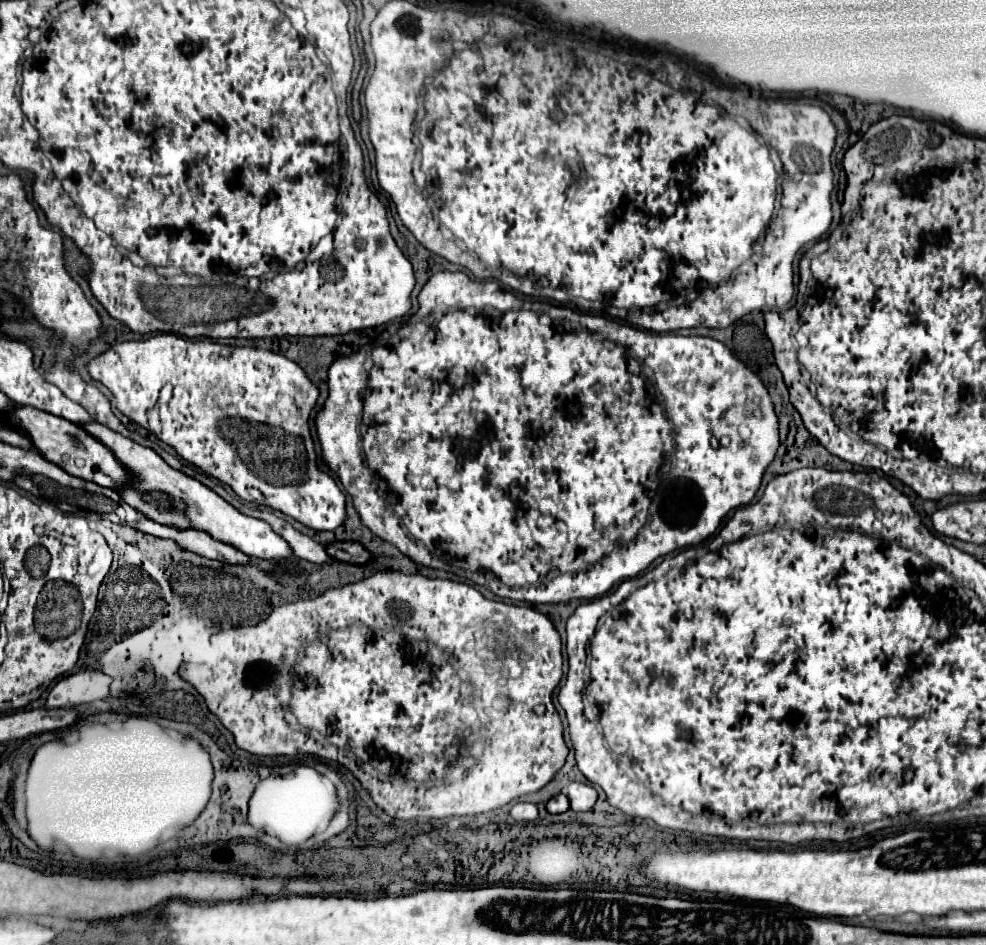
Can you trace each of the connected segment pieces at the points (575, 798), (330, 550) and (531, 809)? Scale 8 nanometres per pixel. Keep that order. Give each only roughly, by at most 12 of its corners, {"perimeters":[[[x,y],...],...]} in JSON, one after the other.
{"perimeters":[[[573,782],[565,788],[573,812],[587,812],[597,802],[591,784]],[[331,542],[327,554],[339,562],[365,564],[369,552],[357,542]],[[519,802],[511,808],[511,818],[531,822],[539,816],[535,804]]]}

